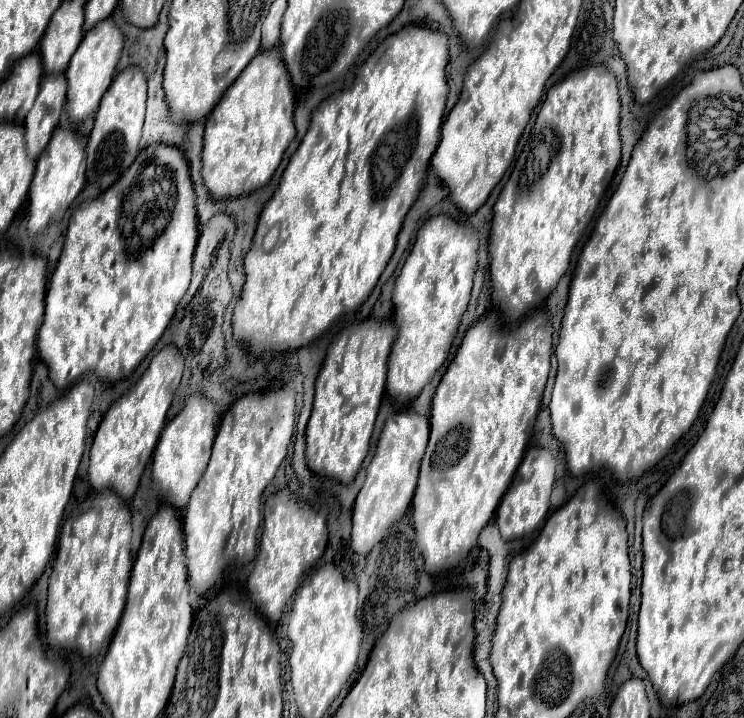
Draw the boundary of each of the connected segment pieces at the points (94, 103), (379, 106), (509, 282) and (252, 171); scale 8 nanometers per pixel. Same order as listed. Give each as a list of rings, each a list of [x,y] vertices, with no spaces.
[[[102,19],[92,27],[92,31],[86,31],[80,47],[72,55],[68,69],[66,69],[66,79],[68,79],[68,115],[74,123],[84,121],[88,115],[94,115],[102,95],[112,83],[120,53],[124,47],[124,33],[114,25],[114,21]]]
[[[422,23],[406,25],[398,33],[386,37],[376,47],[376,51],[360,65],[360,69],[356,71],[352,89],[342,91],[342,93],[334,95],[332,99],[322,101],[320,107],[312,113],[308,133],[304,135],[298,151],[290,157],[290,163],[284,169],[284,175],[280,179],[276,193],[268,201],[268,207],[264,207],[252,247],[250,247],[248,255],[244,257],[246,283],[242,289],[242,297],[234,309],[232,329],[234,329],[234,337],[244,341],[248,347],[252,347],[254,353],[260,355],[266,351],[300,349],[300,347],[312,343],[314,339],[318,339],[342,311],[356,311],[368,299],[368,295],[372,293],[374,285],[378,283],[382,271],[386,269],[388,259],[394,253],[396,237],[402,227],[402,221],[422,191],[424,175],[426,175],[430,159],[438,147],[440,127],[444,121],[444,109],[446,109],[446,97],[448,97],[448,83],[446,83],[446,71],[444,71],[446,65],[448,65],[448,37],[442,31],[430,29],[428,25],[422,25]]]
[[[592,65],[592,67],[584,67],[580,71],[570,73],[566,79],[562,79],[560,83],[556,83],[554,87],[548,89],[546,99],[542,103],[542,109],[536,117],[536,123],[532,127],[532,143],[530,149],[526,149],[524,153],[520,153],[520,157],[514,163],[514,169],[510,173],[510,179],[506,181],[496,205],[494,205],[494,219],[492,219],[492,231],[490,231],[490,245],[488,245],[488,253],[490,253],[490,279],[492,279],[492,301],[500,307],[500,313],[504,315],[504,319],[508,323],[520,321],[524,317],[524,313],[532,311],[534,307],[538,307],[556,287],[558,279],[566,273],[568,265],[570,265],[570,257],[572,251],[578,243],[578,239],[582,237],[586,225],[590,223],[602,195],[604,189],[608,187],[608,183],[612,181],[612,175],[620,163],[620,133],[618,133],[618,123],[620,123],[620,97],[618,97],[618,87],[616,87],[616,77],[612,75],[612,71],[608,71],[604,65]]]
[[[260,51],[244,69],[244,75],[224,93],[224,99],[220,99],[204,125],[202,179],[212,197],[248,195],[270,181],[284,151],[296,137],[292,113],[294,91],[280,51]]]

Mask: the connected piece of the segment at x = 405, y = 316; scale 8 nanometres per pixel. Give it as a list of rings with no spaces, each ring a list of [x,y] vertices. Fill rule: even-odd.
[[[448,215],[428,219],[396,279],[392,303],[398,337],[388,359],[386,391],[396,405],[410,405],[448,359],[458,323],[466,311],[478,263],[478,233]]]

